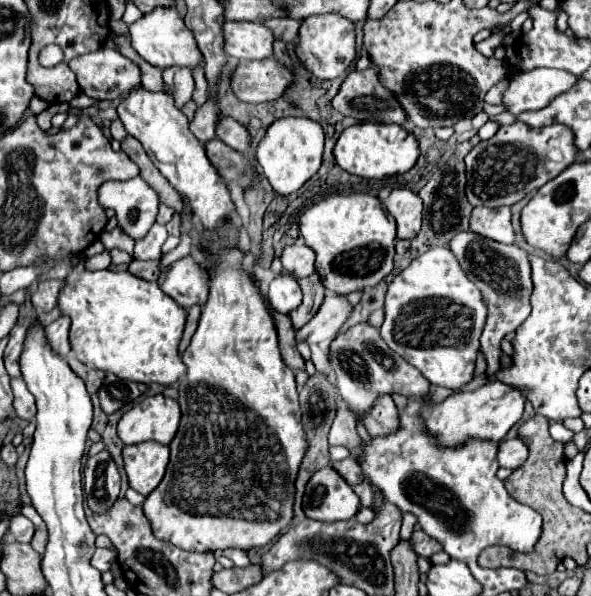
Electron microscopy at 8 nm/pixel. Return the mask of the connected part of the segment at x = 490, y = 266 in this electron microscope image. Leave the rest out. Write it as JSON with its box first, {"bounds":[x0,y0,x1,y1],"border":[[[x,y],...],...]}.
{"bounds":[451,230,533,380],"border":[[[471,230],[459,232],[459,236],[451,240],[451,250],[457,256],[459,264],[463,266],[469,280],[477,284],[477,288],[483,292],[483,298],[489,308],[487,324],[481,336],[481,354],[485,354],[489,364],[485,374],[489,380],[493,380],[495,372],[501,368],[501,354],[503,354],[501,340],[509,332],[515,332],[531,312],[529,296],[533,290],[533,282],[531,282],[531,266],[527,260],[527,252],[519,246],[507,246],[495,240],[487,240],[483,236],[475,236],[475,232]]]}

